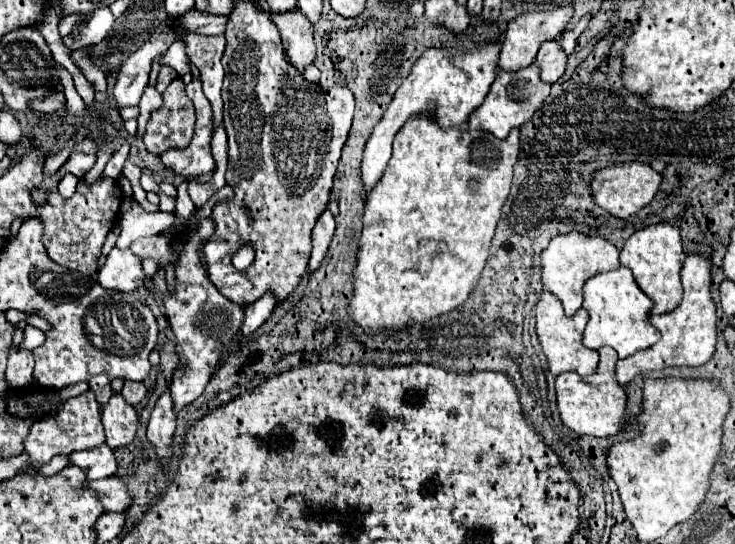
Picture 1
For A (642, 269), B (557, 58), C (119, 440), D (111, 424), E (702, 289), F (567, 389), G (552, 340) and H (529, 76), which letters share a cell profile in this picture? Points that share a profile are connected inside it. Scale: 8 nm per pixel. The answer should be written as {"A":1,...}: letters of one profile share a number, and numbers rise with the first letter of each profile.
{"A":1,"B":2,"C":3,"D":3,"E":4,"F":5,"G":6,"H":7}

